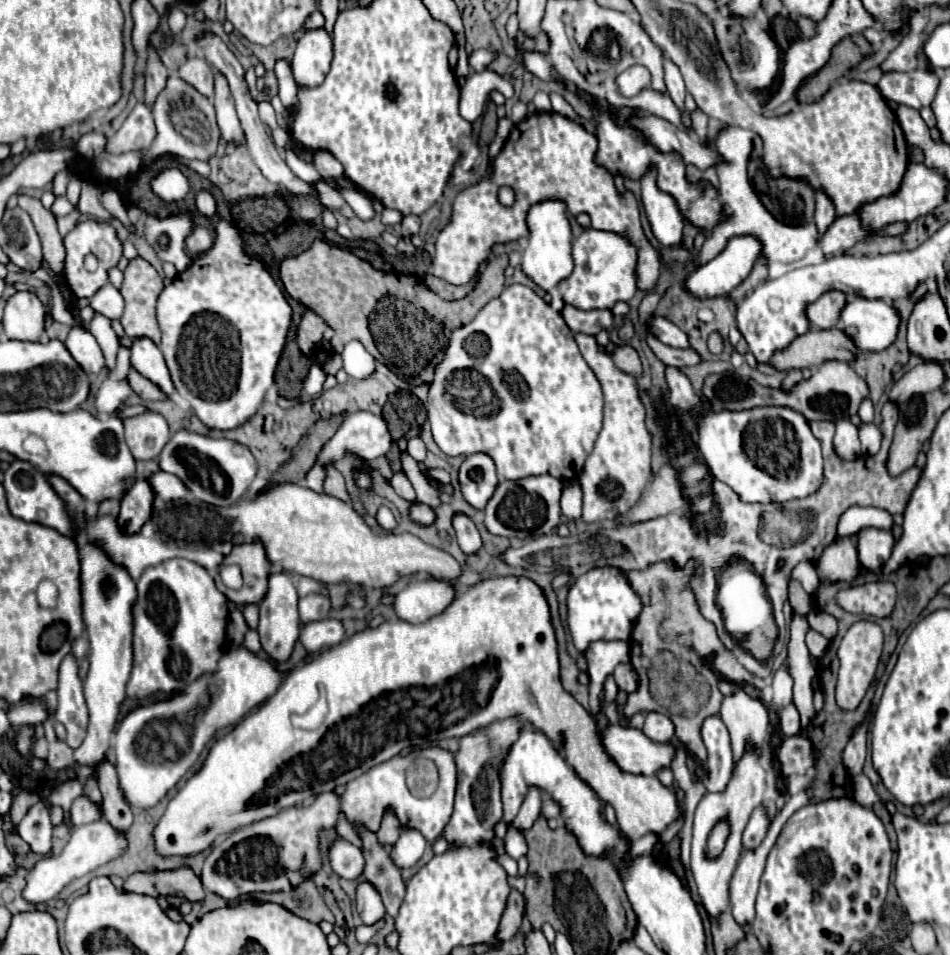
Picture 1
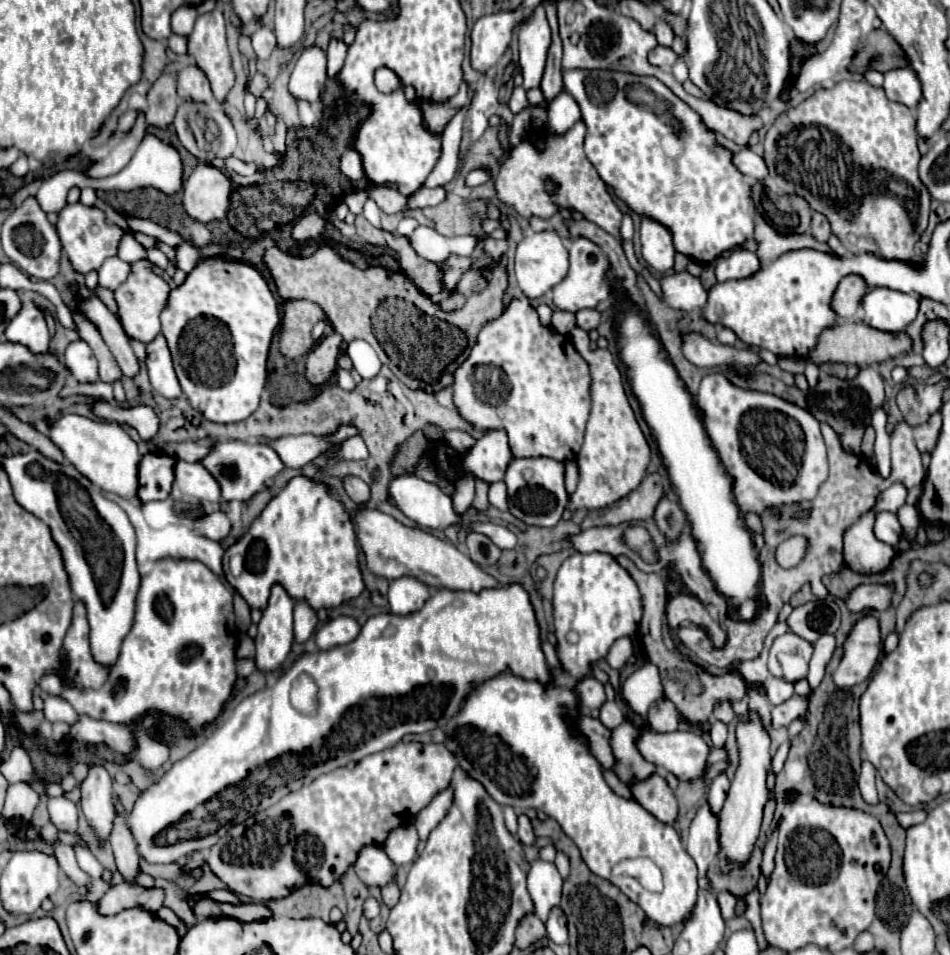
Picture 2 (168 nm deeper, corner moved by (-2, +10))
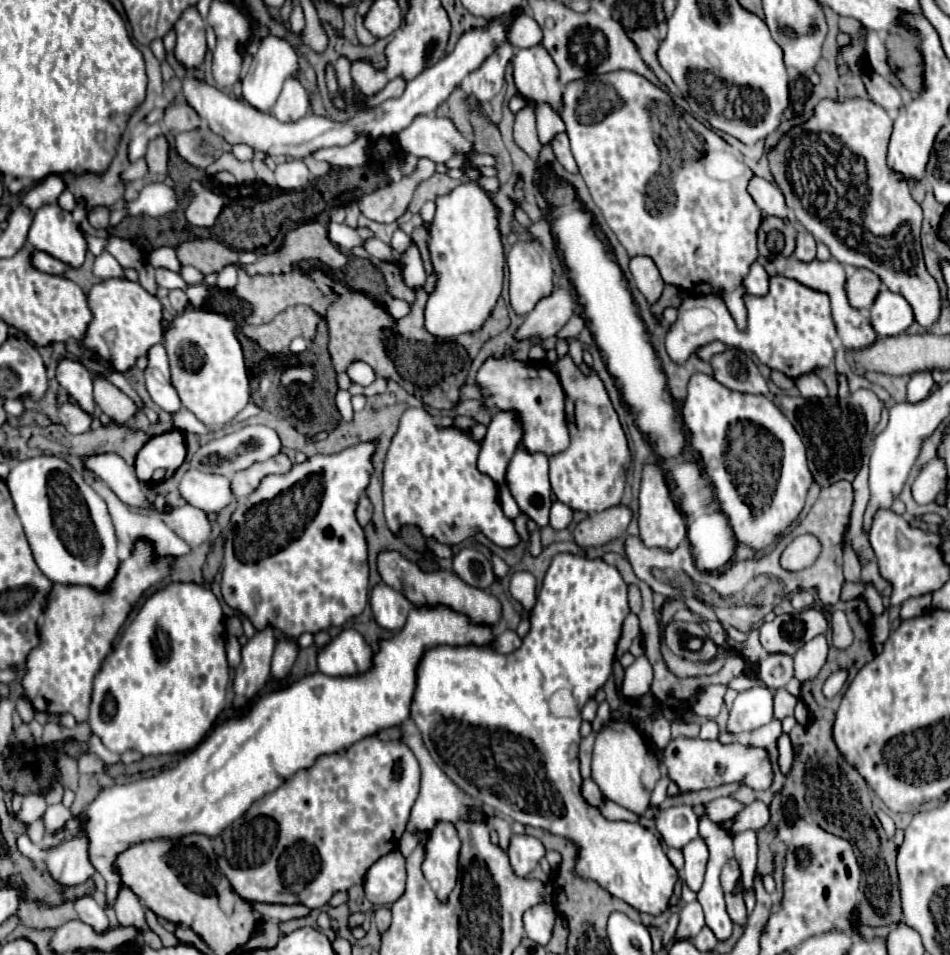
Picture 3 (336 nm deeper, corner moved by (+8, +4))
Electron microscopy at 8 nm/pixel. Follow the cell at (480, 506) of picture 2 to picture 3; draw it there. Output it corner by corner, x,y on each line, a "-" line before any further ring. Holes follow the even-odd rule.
408,408
400,420
398,432
392,438
390,450
384,464
384,512
388,510
388,526
392,532
398,532
404,524
414,524
422,534
434,536
442,544
462,542
472,536
476,530
482,530
494,544
510,548
520,542
514,524
502,514
498,502
498,488
490,476
478,472
478,444
460,428
436,428
434,418
424,408

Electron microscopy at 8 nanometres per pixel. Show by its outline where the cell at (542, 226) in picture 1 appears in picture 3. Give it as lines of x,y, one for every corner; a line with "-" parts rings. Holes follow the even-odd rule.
518,240
508,256
506,256
506,264
510,270
510,304
514,308
516,314
524,316
528,312
534,310
534,306
538,304
540,298
548,296
554,288
554,272
552,272
552,262
550,262
550,254
542,248
540,242
536,240

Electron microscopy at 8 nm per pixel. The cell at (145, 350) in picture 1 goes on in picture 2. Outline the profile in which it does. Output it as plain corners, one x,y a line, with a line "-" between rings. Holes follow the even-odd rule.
158,334
150,344
146,344
146,350
148,350
146,366
148,366
148,376
150,376
154,390
160,396
170,398
170,400
180,398
182,390
180,390
178,378
172,368
172,358
170,358
166,338
162,334

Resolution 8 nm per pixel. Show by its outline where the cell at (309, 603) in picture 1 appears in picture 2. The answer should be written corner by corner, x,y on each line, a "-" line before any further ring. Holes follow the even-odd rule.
296,602
294,606
294,642
304,644
316,630
318,616
306,602

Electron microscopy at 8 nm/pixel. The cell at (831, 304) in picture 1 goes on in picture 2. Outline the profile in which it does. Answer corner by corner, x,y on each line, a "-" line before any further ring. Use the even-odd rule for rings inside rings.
862,276
842,278
842,282
834,294
834,300
832,300
834,312
840,318
852,318
858,312
866,292
868,292
868,286
866,286
866,280

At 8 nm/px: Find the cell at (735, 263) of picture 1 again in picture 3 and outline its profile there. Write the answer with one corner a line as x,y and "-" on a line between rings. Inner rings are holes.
754,262
750,266
748,274
742,278
742,286
748,294
754,294
754,296
764,296
768,292
768,274
760,262

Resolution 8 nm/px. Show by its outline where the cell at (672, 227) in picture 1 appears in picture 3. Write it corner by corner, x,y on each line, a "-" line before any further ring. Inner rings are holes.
632,256
630,258
630,272
636,280
638,290
646,296
646,300
650,304
656,302
662,294
664,280
662,280
654,260
650,260
650,256

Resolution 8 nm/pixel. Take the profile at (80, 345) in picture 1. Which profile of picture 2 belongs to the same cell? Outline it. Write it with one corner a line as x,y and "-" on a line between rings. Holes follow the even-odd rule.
84,340
70,342
64,352
64,366
70,376
78,382
96,382
98,380
98,362
92,354
92,348

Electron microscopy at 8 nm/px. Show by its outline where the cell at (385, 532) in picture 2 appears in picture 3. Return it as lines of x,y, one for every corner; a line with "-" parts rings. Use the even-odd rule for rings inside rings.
384,550
378,554
376,558
376,564
378,564
378,574
380,578
404,592
404,596
414,604
414,606
434,606
434,604
446,604
450,606
452,610
456,612
462,612
466,614
472,622
476,624
490,624
490,626
496,626
498,620
500,620
500,602
496,596
492,596
488,590
482,592
480,588
470,588
468,584
462,584
462,580
458,580
458,576
454,576
454,572
450,570
436,570
436,572
424,572
418,568
416,562
404,558
400,552
396,550

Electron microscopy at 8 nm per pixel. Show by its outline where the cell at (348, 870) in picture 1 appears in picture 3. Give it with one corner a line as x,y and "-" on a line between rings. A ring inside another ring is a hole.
394,850
382,856
382,860
374,862
366,870
362,886
364,886
366,898
374,906
388,906
402,896
404,882
406,882
404,862
406,862
404,856
398,850

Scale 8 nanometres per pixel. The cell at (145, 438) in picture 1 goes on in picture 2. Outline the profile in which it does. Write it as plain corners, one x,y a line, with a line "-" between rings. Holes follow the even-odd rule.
100,400
92,404
92,412
96,418
106,420
106,422
130,424
132,428
138,430
144,442
150,442
150,438
158,432
158,426
160,426
160,420
156,418
156,414
152,414
152,408
142,406
142,404
124,408
124,406
112,406
110,402

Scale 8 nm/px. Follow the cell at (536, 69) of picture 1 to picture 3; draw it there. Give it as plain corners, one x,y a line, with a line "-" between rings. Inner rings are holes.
628,70
572,80
566,84
560,118
564,120
566,132
572,140
572,154
578,170
596,206
602,210
608,226
628,254
650,256
656,262
664,282
678,286
690,296
722,292
730,314
738,322
738,328
744,330
746,308
742,302
744,288
740,286
740,280
746,276
750,264
758,258
756,230
760,226
762,212
746,192
752,170
744,164
740,150
726,144
716,132
676,106
672,98
650,80
-
658,178
664,178
664,186
668,186
668,190
660,188
660,194
650,194
648,188
652,182
658,182

